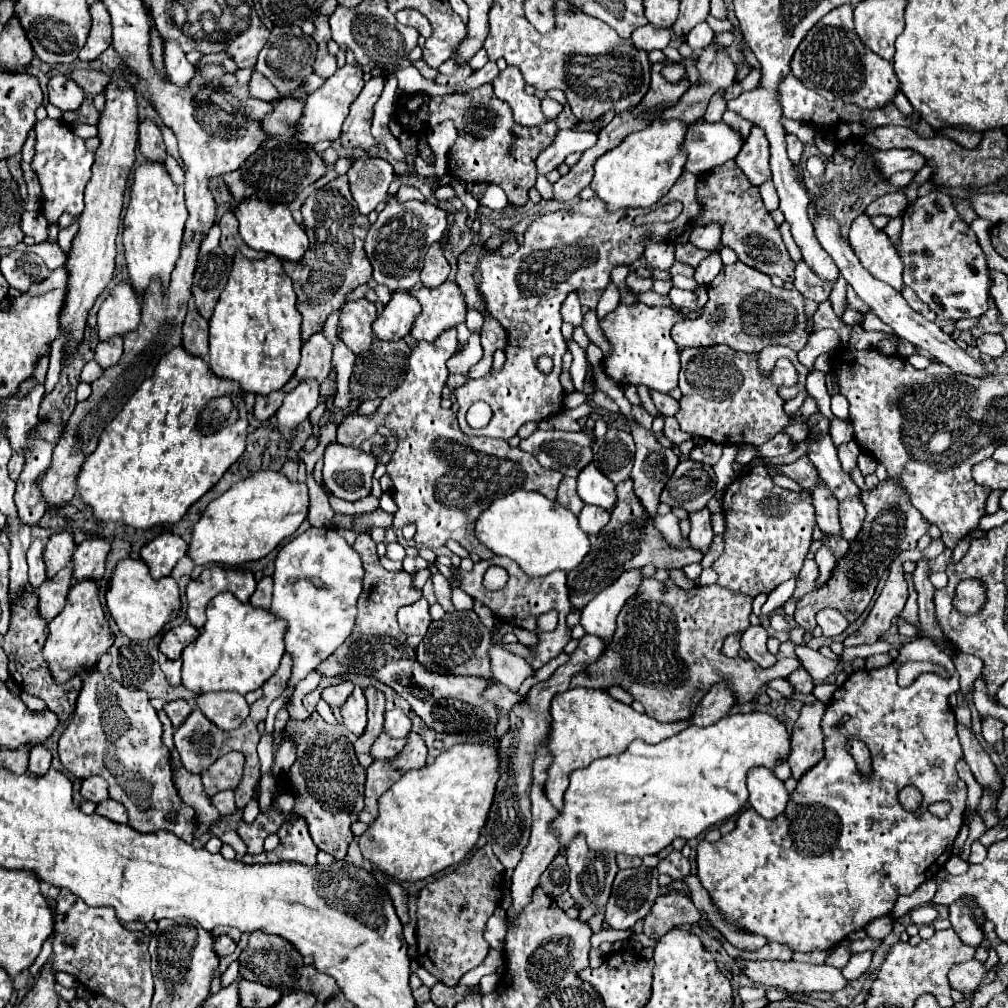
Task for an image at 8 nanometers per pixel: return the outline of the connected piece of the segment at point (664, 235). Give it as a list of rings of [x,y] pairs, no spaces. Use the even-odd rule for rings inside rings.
[[[684,172],[676,184],[670,188],[670,192],[658,202],[658,206],[672,202],[672,200],[680,200],[684,204],[682,214],[672,220],[672,222],[656,222],[656,224],[646,224],[646,226],[634,226],[634,218],[640,214],[638,210],[624,210],[618,214],[606,214],[606,206],[602,206],[602,202],[598,202],[598,198],[590,198],[584,202],[574,204],[568,210],[558,210],[558,212],[550,212],[540,216],[538,220],[534,220],[528,230],[524,232],[524,242],[520,244],[520,248],[508,256],[508,258],[500,258],[498,254],[488,254],[486,258],[482,258],[480,262],[480,294],[486,300],[486,308],[488,312],[504,326],[504,330],[508,332],[508,346],[506,346],[506,364],[500,372],[490,372],[486,376],[482,376],[480,380],[470,380],[468,384],[460,386],[456,390],[456,400],[460,404],[458,410],[458,422],[464,434],[468,436],[490,436],[490,438],[512,438],[518,428],[530,420],[544,420],[548,416],[558,414],[564,406],[564,390],[560,386],[560,372],[562,372],[562,356],[566,354],[566,340],[560,332],[562,326],[562,316],[560,316],[560,306],[564,302],[564,298],[568,296],[568,292],[572,290],[604,290],[610,284],[610,272],[614,266],[626,264],[630,266],[632,262],[636,262],[648,244],[660,244],[666,242],[670,232],[674,230],[682,230],[686,228],[690,222],[694,222],[700,214],[702,214],[702,202],[696,196],[696,184],[698,178],[692,172]],[[540,356],[550,356],[554,362],[554,368],[550,374],[544,374],[538,370],[536,362]],[[474,402],[486,402],[492,408],[492,420],[486,428],[472,428],[466,422],[466,412]]]

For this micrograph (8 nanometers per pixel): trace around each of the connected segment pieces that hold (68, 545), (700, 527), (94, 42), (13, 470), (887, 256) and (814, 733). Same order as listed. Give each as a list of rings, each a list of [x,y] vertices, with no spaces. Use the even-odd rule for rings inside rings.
[[[68,532],[52,534],[46,548],[44,548],[44,562],[46,562],[46,574],[48,578],[54,578],[64,566],[70,564],[74,554],[74,540]]]
[[[700,510],[700,512],[692,512],[690,514],[690,522],[692,522],[692,530],[688,534],[688,542],[694,550],[706,552],[712,544],[714,532],[712,532],[712,524],[710,524],[710,510]]]
[[[94,2],[90,6],[90,14],[92,14],[92,30],[88,42],[80,50],[80,60],[84,62],[96,60],[112,44],[112,18],[106,6],[102,6],[102,2]]]
[[[14,452],[14,456],[10,458],[10,464],[8,464],[8,470],[10,470],[10,478],[18,478],[22,468],[24,468],[24,462],[26,462],[26,456],[22,452]]]
[[[860,214],[848,234],[850,246],[856,252],[860,264],[872,272],[874,278],[890,284],[896,290],[902,290],[902,260],[886,236],[884,230],[878,230],[868,214]]]
[[[820,700],[804,704],[800,710],[800,718],[792,728],[792,750],[788,756],[788,764],[796,780],[800,780],[802,772],[812,768],[824,756],[822,730],[820,730],[824,710],[826,706]]]

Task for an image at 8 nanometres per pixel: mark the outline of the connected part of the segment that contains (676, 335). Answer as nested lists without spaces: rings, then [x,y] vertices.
[[[740,260],[724,268],[726,270],[708,284],[710,300],[704,306],[702,316],[678,322],[672,328],[672,340],[680,348],[726,344],[738,352],[760,352],[766,346],[782,344],[800,352],[810,338],[804,296],[796,288],[776,288],[770,282],[770,276]]]

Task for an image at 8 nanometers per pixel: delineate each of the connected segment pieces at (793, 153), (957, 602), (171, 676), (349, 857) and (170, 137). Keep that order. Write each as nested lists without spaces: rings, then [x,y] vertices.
[[[788,134],[786,142],[788,142],[788,156],[790,156],[790,160],[794,164],[798,164],[800,158],[802,158],[802,152],[804,152],[804,144],[796,136],[792,136],[792,134]]]
[[[978,578],[962,580],[956,588],[953,606],[964,614],[978,614],[986,604],[986,586]]]
[[[166,660],[162,664],[162,672],[166,674],[166,680],[172,684],[172,686],[180,686],[180,660]]]
[[[352,842],[352,844],[350,844],[348,854],[346,854],[344,862],[346,862],[346,864],[352,864],[352,866],[356,866],[356,868],[372,870],[372,864],[370,864],[368,860],[362,860],[362,854],[360,854],[360,848],[358,848],[358,844],[356,844],[356,842]]]
[[[162,126],[160,130],[162,130],[162,134],[164,134],[164,144],[166,144],[166,148],[168,148],[170,156],[172,156],[172,158],[176,158],[180,166],[184,166],[184,162],[182,162],[182,158],[180,158],[180,154],[178,154],[178,150],[176,150],[178,146],[176,146],[176,136],[174,136],[174,132],[172,132],[170,128],[166,128],[166,126]]]

